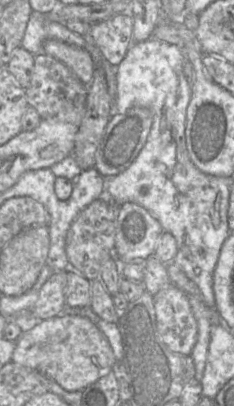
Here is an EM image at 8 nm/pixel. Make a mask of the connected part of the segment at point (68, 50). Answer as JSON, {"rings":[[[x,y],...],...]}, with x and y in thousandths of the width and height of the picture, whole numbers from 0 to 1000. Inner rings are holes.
{"rings":[[[209,96],[184,106],[184,126],[291,163],[368,212],[393,200],[406,153],[368,121],[256,99]]]}

